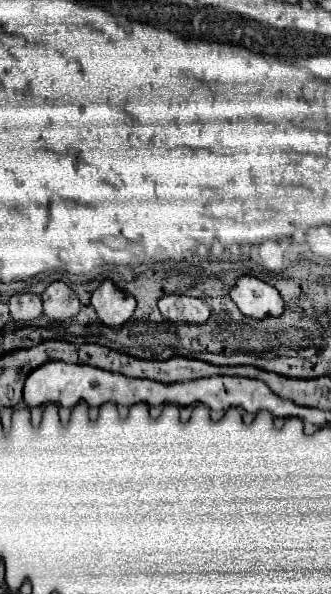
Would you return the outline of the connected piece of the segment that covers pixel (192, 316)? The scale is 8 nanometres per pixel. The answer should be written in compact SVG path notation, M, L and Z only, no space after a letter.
M163 296L159 300L159 310L163 318L171 322L185 322L185 324L203 324L209 318L209 308L203 300L191 296Z

